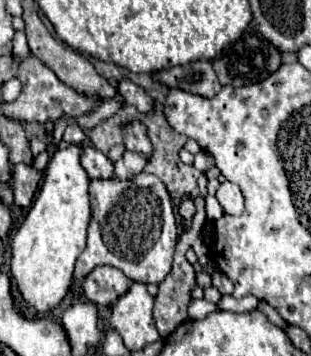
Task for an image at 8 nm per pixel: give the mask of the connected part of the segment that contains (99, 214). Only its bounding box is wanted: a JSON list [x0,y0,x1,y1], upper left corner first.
[74,173,178,295]

